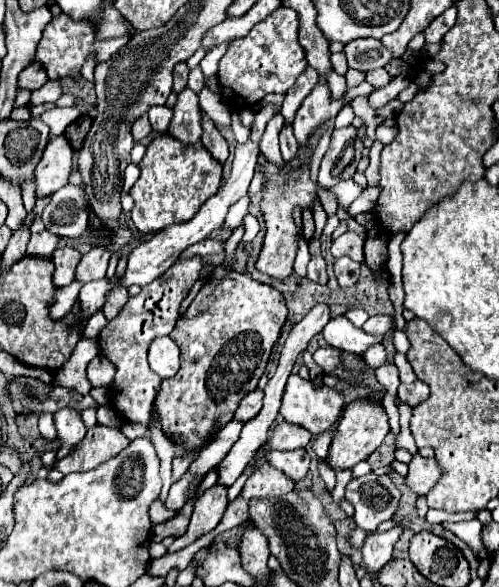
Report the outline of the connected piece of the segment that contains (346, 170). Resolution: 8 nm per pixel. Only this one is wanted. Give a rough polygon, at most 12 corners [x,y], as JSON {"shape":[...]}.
{"shape":[[350,126],[334,130],[320,186],[352,178],[364,144]]}

